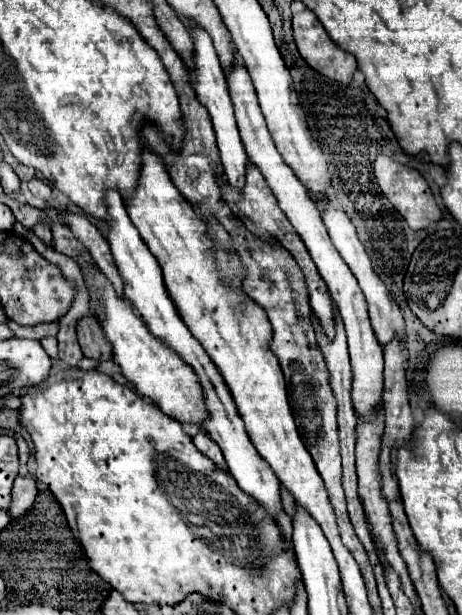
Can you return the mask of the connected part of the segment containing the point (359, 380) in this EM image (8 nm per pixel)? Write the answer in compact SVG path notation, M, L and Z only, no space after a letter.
M234 48L234 62L232 68L226 72L226 84L228 84L228 92L234 104L234 114L236 114L236 122L238 122L238 130L240 130L240 138L242 144L246 148L246 154L250 158L252 164L256 164L262 172L262 176L266 178L270 190L274 192L282 212L286 214L286 218L290 220L290 224L294 226L294 230L300 234L300 238L304 240L320 276L324 278L330 296L334 300L334 304L338 306L338 312L344 320L346 326L346 336L348 336L348 350L350 350L350 364L352 364L352 374L354 374L354 384L352 384L352 404L356 414L362 414L362 418L370 418L372 410L380 404L380 396L382 396L382 346L376 340L372 326L370 326L370 318L368 318L368 310L366 310L366 300L364 294L354 278L354 274L350 272L350 268L346 266L346 262L342 260L342 256L338 254L338 250L334 248L332 240L328 238L326 226L322 224L320 218L320 210L316 206L316 202L310 198L306 186L298 180L298 176L286 166L282 154L278 154L278 148L274 146L274 138L270 136L270 130L266 126L264 114L258 106L258 98L256 98L256 90L252 84L252 78L248 74L248 70L242 64L242 58L238 56L236 48Z

